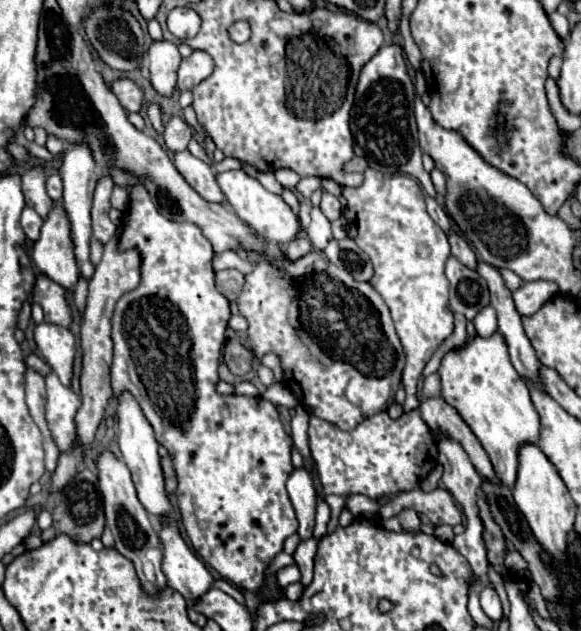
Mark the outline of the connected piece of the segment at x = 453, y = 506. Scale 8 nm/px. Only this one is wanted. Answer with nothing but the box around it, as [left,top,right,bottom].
[378,487,464,527]

